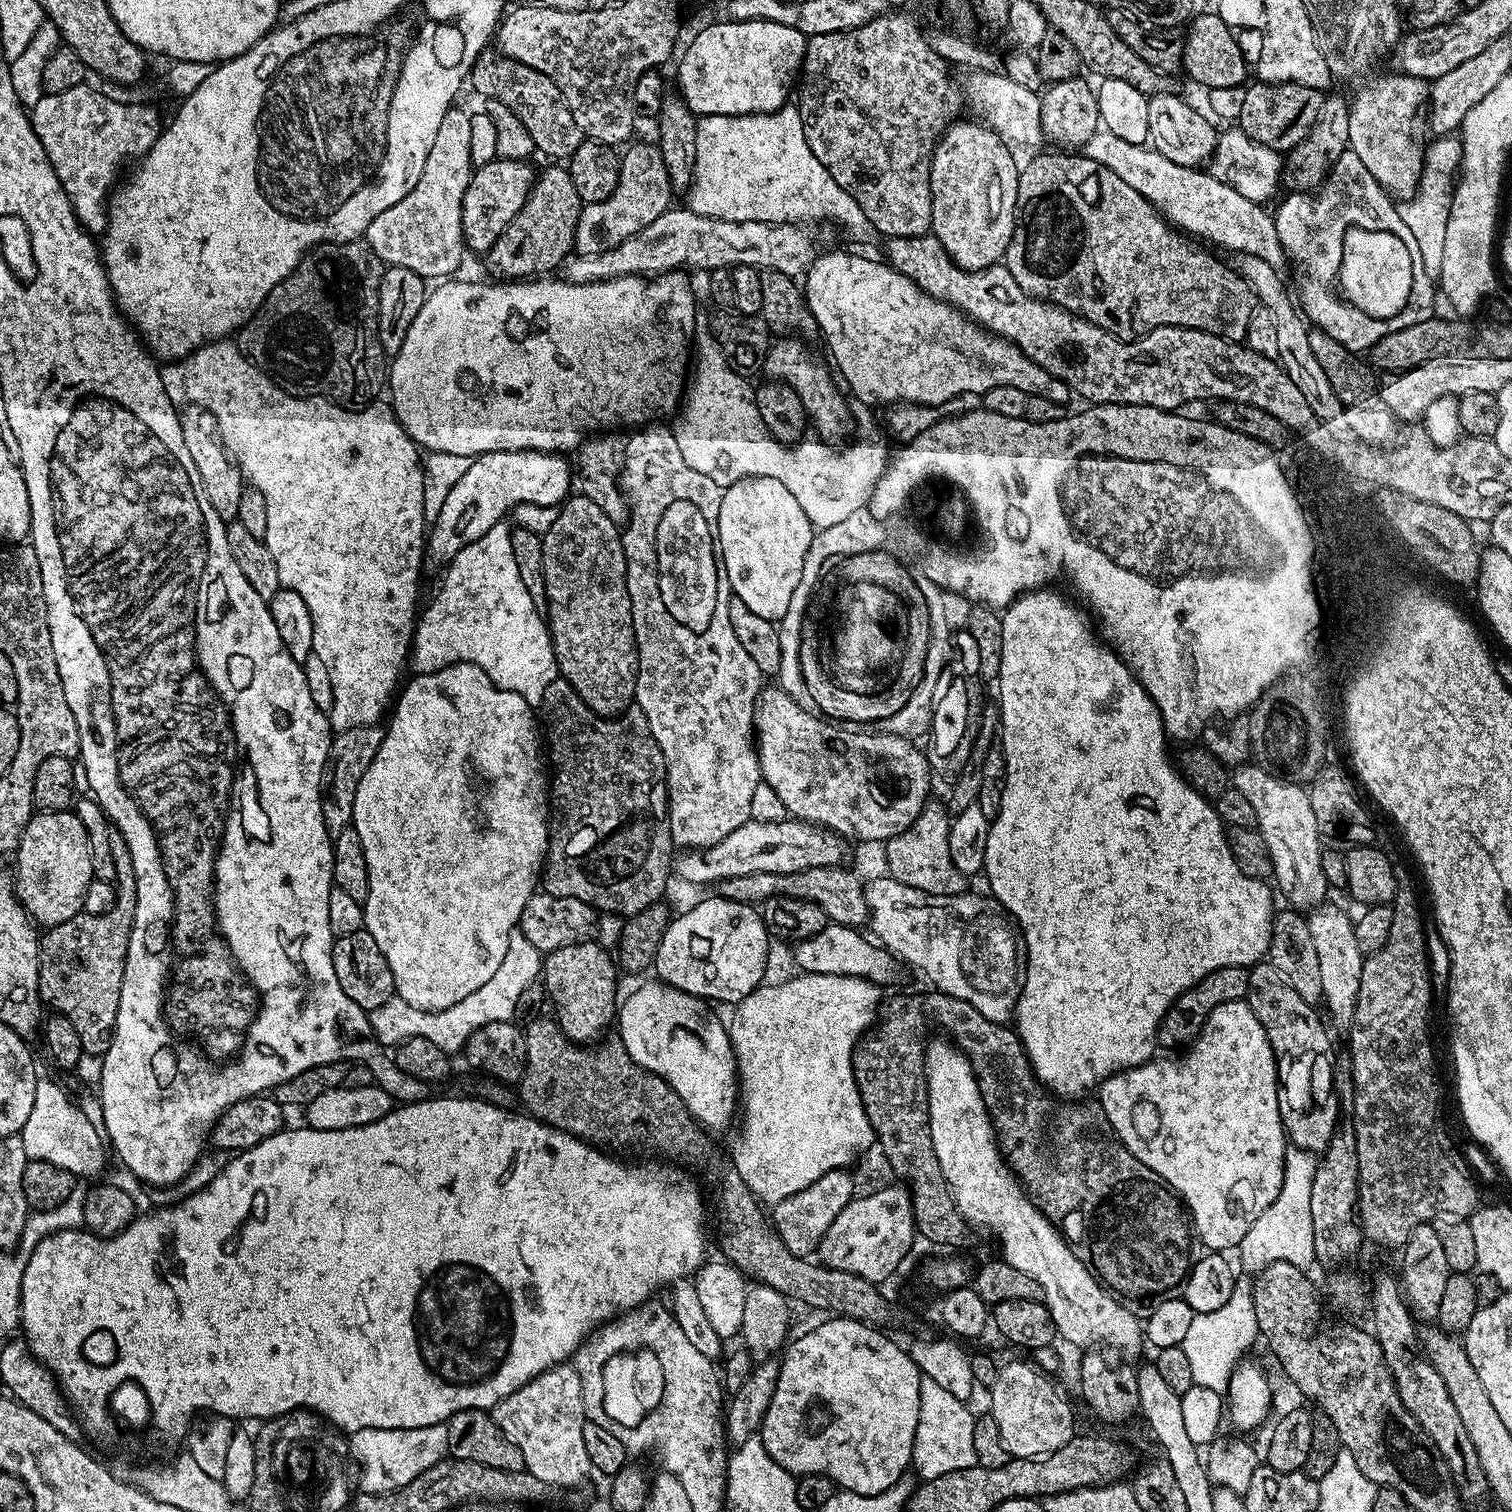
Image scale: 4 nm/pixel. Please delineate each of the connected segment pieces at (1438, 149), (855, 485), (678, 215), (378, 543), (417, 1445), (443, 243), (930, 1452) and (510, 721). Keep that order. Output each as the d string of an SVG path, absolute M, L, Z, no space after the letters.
M1454 136L1439 137L1425 149L1423 174L1419 188L1411 200L1401 201L1397 208L1399 217L1409 227L1418 242L1422 253L1422 262L1426 266L1427 276L1433 280L1441 274L1443 247L1446 240L1446 223L1449 222L1449 210L1453 202L1455 182L1461 162L1461 144Z
M705 334L699 337L694 352L700 357L695 357L694 371L690 376L690 383L686 388L686 395L682 400L682 407L675 417L676 424L672 428L674 438L678 442L678 451L682 454L683 460L698 474L706 474L714 482L720 484L721 489L728 488L734 482L738 482L747 476L761 476L762 478L778 478L794 498L798 498L798 506L806 510L806 518L810 518L813 529L819 530L828 526L837 525L839 521L845 521L850 514L865 507L872 499L872 491L876 489L876 483L890 463L890 452L888 456L889 437L876 425L872 417L873 409L867 404L853 403L851 405L852 419L855 427L860 433L855 433L853 442L849 448L841 452L835 452L831 443L820 438L805 438L799 444L786 445L777 442L766 430L766 422L762 422L762 414L758 414L756 405L756 394L749 377L740 376L728 364L728 359L720 352L715 339Z
M672 206L622 244L598 255L571 257L565 263L564 276L569 283L586 284L622 276L657 276L686 266L709 272L748 265L760 271L772 270L798 278L805 275L818 255L806 231L797 224L724 221L694 213L688 206Z
M228 338L209 342L179 362L165 363L160 368L160 377L164 380L166 394L172 399L173 404L183 405L183 400L201 404L216 419L214 432L220 443L232 457L245 481L251 487L257 488L262 498L266 498L266 524L262 529L262 539L270 554L274 556L275 565L278 566L280 587L294 590L294 594L300 595L302 602L306 602L306 610L310 610L310 622L314 622L312 652L317 655L322 666L326 666L330 686L333 687L333 706L330 711L333 729L336 732L345 732L358 726L377 723L384 710L386 712L389 709L390 701L397 691L396 678L400 674L400 663L403 660L405 663L409 659L414 625L418 619L416 591L419 590L419 580L422 579L421 564L424 560L426 539L426 525L423 520L423 463L418 445L405 434L404 428L387 403L372 402L359 410L353 410L351 407L341 406L319 396L307 398L294 396L281 387L273 377L257 368L240 351L239 343Z
M431 1424L421 1428L363 1428L351 1433L352 1452L356 1455L356 1460L360 1463L360 1485L362 1492L393 1492L418 1478L430 1466L448 1456L448 1425Z
M453 106L442 118L438 135L430 154L426 154L426 166L422 166L422 178L418 186L402 198L390 210L382 210L374 222L370 222L366 243L386 266L414 270L414 274L431 278L448 278L460 268L466 257L464 231L462 230L462 198L472 180L470 167L470 122L472 116L459 106Z
M920 1377L920 1401L918 1402L918 1430L914 1434L911 1467L916 1468L921 1481L933 1480L954 1470L977 1467L974 1452L974 1426L977 1417L968 1409L965 1401L938 1386L933 1378Z
M452 664L449 668L421 672L411 678L413 680L405 688L403 685L399 689L390 712L392 721L386 724L382 746L378 746L378 754L374 754L370 770L366 770L366 774L362 774L362 782L358 782L358 794L354 794L352 827L358 830L358 838L366 854L368 893L362 902L364 928L372 935L374 942L378 942L378 950L382 950L386 958L390 974L394 974L395 995L418 1010L441 1012L454 1006L454 1002L462 1002L462 998L478 990L478 986L486 986L498 966L502 966L502 958L506 958L508 940L517 931L522 910L534 891L532 883L541 879L548 855L550 788L546 783L546 764L542 759L538 720L533 705L528 704L526 698L510 690L502 690L490 682L481 668L473 664Z

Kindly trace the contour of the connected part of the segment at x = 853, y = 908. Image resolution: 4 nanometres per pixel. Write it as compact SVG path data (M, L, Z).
M844 866L807 868L801 872L779 872L779 874L746 874L738 878L719 881L718 892L726 900L737 900L753 906L759 905L772 896L789 896L799 900L809 900L827 914L831 923L844 924L848 928L855 929L868 924L864 884L854 871L848 868L846 870Z

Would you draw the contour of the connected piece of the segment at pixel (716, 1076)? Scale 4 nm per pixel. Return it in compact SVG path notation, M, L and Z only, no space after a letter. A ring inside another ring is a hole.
M655 983L634 989L625 1000L623 997L618 1008L618 1039L638 1066L658 1074L672 1087L697 1124L705 1129L724 1128L738 1112L736 1055L725 1021L720 1021L700 997Z

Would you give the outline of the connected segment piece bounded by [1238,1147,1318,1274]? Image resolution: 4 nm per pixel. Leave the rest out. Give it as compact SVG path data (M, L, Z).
M1289 1147L1284 1153L1284 1181L1278 1198L1246 1230L1246 1238L1238 1245L1240 1260L1251 1274L1259 1274L1276 1260L1290 1262L1294 1266L1308 1270L1317 1263L1314 1250L1314 1226L1311 1225L1310 1192L1314 1182L1317 1157L1301 1148Z

